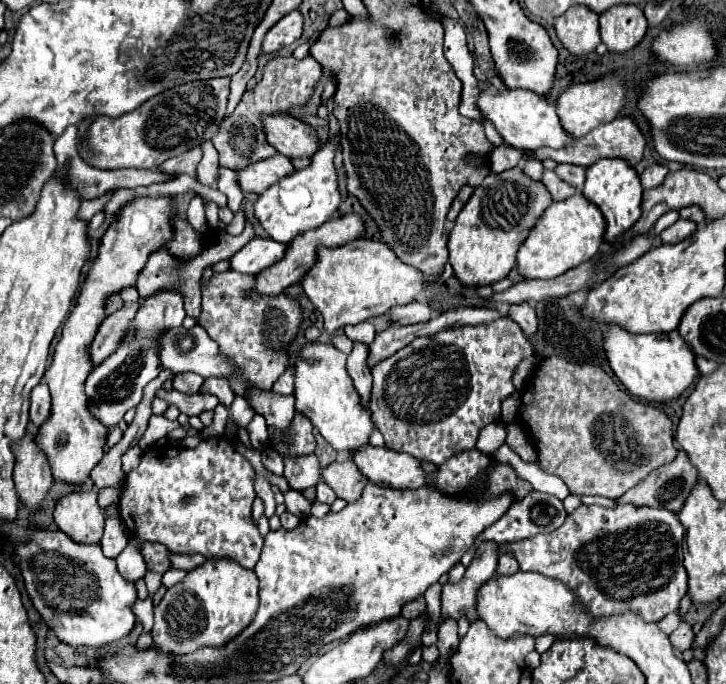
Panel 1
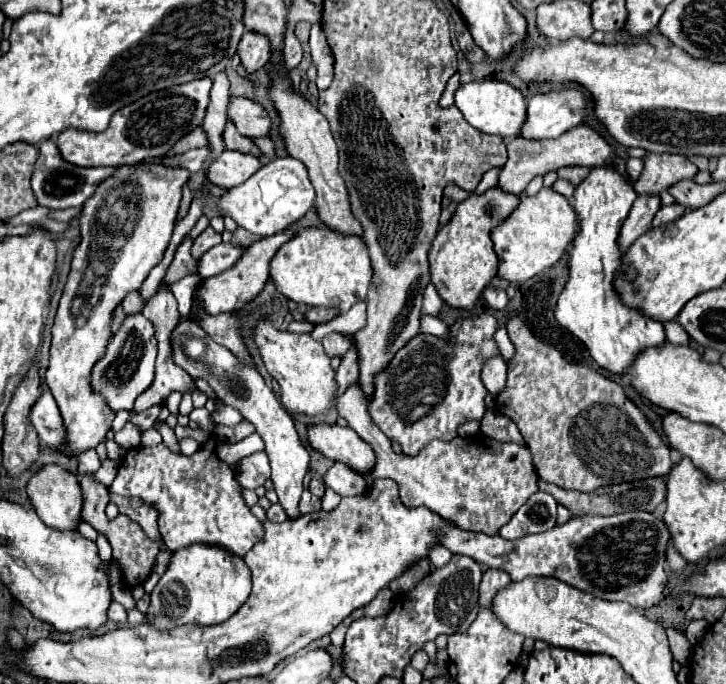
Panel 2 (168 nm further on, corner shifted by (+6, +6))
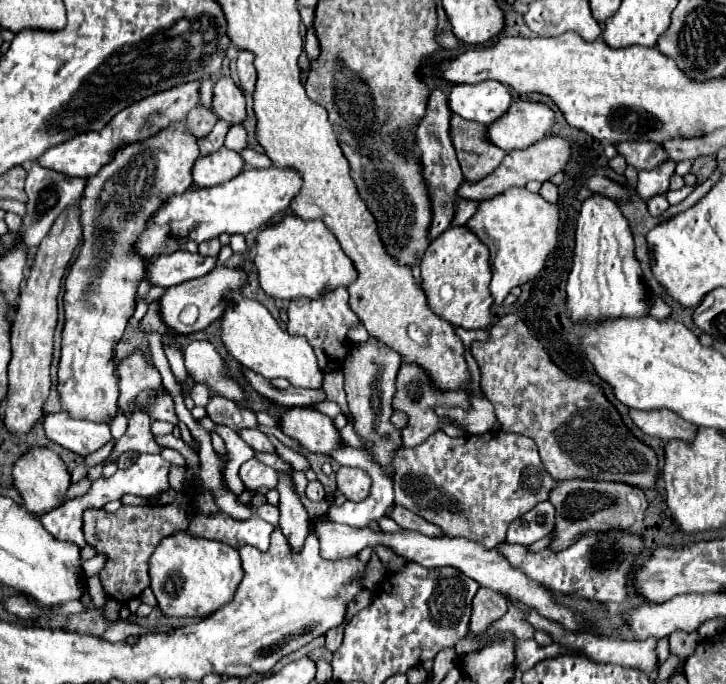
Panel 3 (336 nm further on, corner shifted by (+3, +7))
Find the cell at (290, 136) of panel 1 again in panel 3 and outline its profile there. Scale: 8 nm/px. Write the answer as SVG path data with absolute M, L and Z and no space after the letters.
M220 78L214 86L214 112L228 124L246 120L246 98L230 78Z

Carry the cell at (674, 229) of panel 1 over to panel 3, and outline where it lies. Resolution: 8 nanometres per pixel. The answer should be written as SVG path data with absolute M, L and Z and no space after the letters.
M658 194L658 196L654 196L654 198L648 202L648 210L650 210L650 214L656 216L656 218L662 218L668 208L670 208L670 204L668 204L668 200L666 200L666 194Z

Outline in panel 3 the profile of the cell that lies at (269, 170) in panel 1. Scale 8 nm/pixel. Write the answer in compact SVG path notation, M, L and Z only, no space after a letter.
M220 148L214 154L200 156L192 168L192 176L196 186L216 186L232 180L244 170L244 160L238 152Z

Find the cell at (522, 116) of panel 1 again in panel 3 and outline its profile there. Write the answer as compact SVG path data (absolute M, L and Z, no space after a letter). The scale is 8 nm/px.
M480 82L480 84L456 84L448 96L450 110L464 120L480 122L484 126L492 120L500 120L512 106L512 94L504 84Z

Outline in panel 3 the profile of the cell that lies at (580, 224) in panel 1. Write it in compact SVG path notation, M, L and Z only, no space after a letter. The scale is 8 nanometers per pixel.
M510 188L500 196L484 200L478 206L478 212L466 222L466 226L490 250L490 292L494 298L494 306L500 306L508 296L510 288L534 280L540 274L546 258L556 250L560 210L556 204L544 200L540 194L532 194L526 188Z

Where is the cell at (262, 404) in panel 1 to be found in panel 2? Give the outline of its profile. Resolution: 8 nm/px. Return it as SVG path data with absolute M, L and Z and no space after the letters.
M189 319L181 321L175 327L171 343L175 363L183 367L191 375L191 379L205 379L225 405L235 407L243 415L243 419L255 425L255 431L265 441L265 451L271 463L271 481L279 497L279 503L289 519L301 517L297 505L303 491L303 477L309 471L309 453L299 441L291 415L279 405L275 393L265 385L263 377L253 367L241 363L227 347L217 345L197 323Z

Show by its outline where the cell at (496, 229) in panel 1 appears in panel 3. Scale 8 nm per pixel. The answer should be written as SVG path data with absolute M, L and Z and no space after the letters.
M450 226L436 240L432 240L420 268L428 306L434 314L468 330L488 328L492 306L492 296L488 290L492 276L488 248L482 240L476 240L474 232L468 232L468 226Z

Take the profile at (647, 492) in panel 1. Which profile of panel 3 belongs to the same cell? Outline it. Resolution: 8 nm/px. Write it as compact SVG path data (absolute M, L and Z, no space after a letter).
M568 480L558 482L550 492L550 502L556 508L556 528L552 550L568 548L582 534L596 530L604 532L610 528L630 528L644 518L648 508L648 498L642 488L622 484L622 482L596 482L596 480Z

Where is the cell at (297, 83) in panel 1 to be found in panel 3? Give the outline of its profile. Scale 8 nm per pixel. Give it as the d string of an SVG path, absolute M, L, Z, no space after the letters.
M244 148L240 154L246 160L246 164L250 164L252 168L268 168L272 164L264 152L256 152L252 148Z

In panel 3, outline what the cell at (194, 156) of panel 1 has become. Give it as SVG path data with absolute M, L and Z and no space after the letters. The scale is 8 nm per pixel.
M196 106L190 114L188 114L188 120L184 122L186 124L186 130L194 136L194 138L204 138L206 134L212 132L214 124L218 122L218 116L214 112L210 112L208 108L204 106Z

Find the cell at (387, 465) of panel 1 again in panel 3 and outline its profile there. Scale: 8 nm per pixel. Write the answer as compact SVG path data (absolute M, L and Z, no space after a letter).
M296 406L292 410L282 412L280 424L284 434L298 440L310 452L332 454L334 450L344 448L340 430L334 426L334 422L308 406Z

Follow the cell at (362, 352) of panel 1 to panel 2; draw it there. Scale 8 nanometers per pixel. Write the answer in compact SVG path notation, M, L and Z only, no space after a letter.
M357 383L337 399L337 413L341 417L345 417L349 421L349 427L353 427L353 431L357 431L357 435L365 443L369 443L371 449L375 451L377 461L375 461L375 467L373 467L373 473L371 473L373 477L393 479L399 487L399 497L407 507L425 505L433 513L437 513L441 519L445 517L445 521L457 525L459 529L473 531L473 533L485 533L485 535L497 535L499 529L511 521L511 517L517 513L517 509L533 493L539 491L533 457L531 457L531 451L527 449L527 445L501 443L501 441L495 441L495 439L491 439L483 433L477 433L477 435L469 435L469 437L455 437L453 441L447 441L447 443L439 441L439 439L433 439L415 457L409 457L405 453L397 455L391 449L391 443L389 443L387 435L371 421L371 417L367 413L365 395L361 393L361 389L357 389Z

